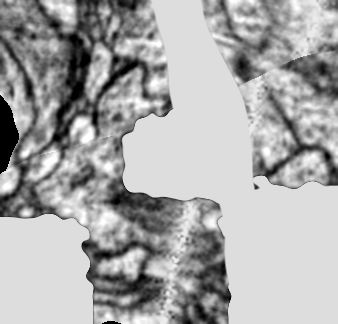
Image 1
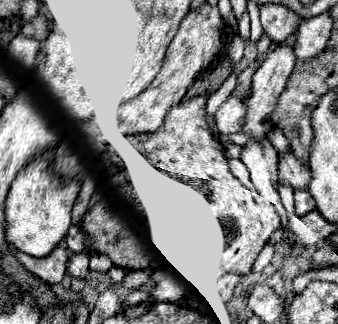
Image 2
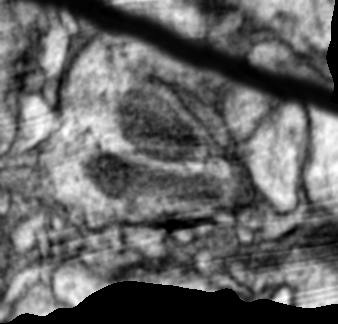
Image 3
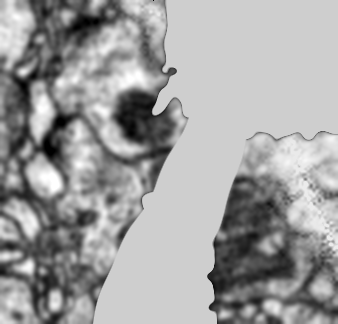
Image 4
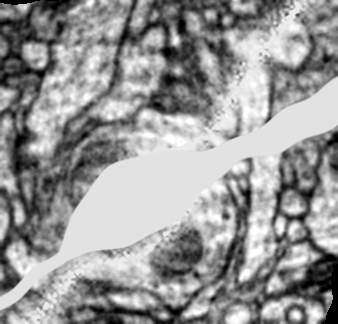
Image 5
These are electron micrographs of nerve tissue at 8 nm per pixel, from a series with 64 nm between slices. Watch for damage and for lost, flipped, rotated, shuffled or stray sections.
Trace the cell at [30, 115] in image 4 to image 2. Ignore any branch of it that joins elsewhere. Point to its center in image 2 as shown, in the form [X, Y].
[228, 117]

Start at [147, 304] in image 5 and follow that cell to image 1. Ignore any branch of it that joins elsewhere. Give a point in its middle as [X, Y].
[156, 267]

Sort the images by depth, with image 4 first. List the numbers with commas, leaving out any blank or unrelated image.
4, 1, 3, 2, 5

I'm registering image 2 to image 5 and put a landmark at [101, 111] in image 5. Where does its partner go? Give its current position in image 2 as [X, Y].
[125, 117]

